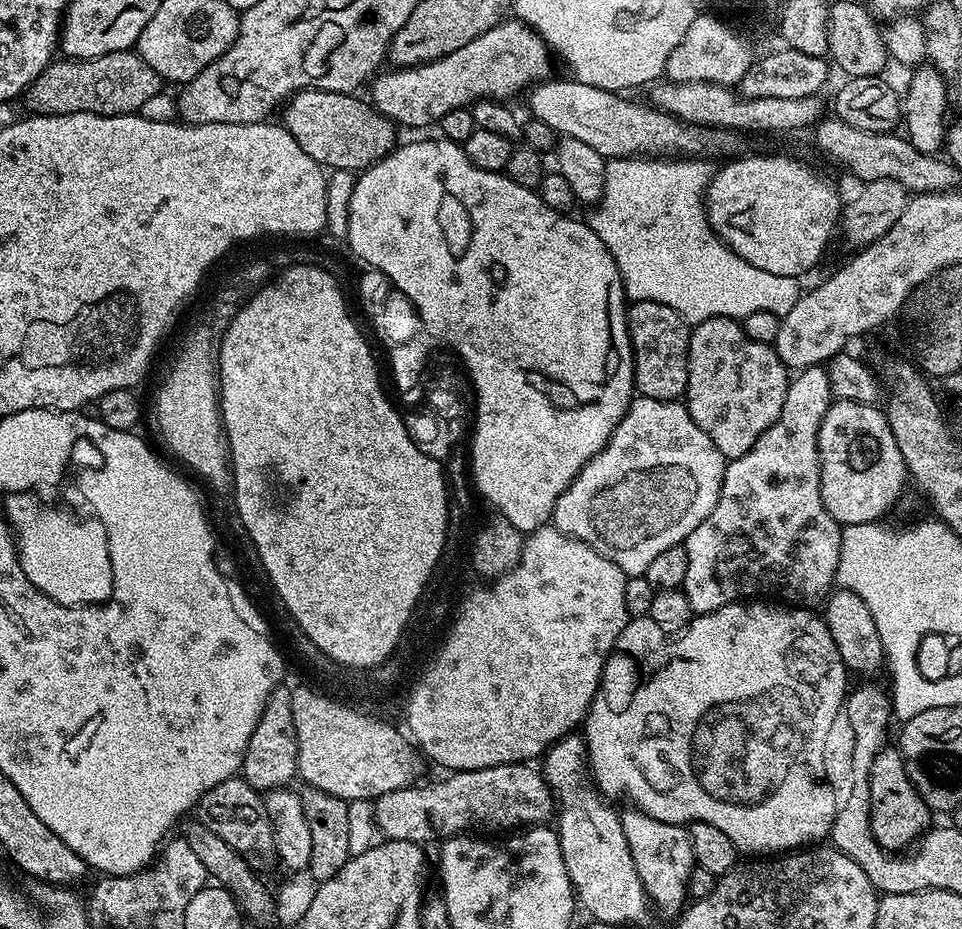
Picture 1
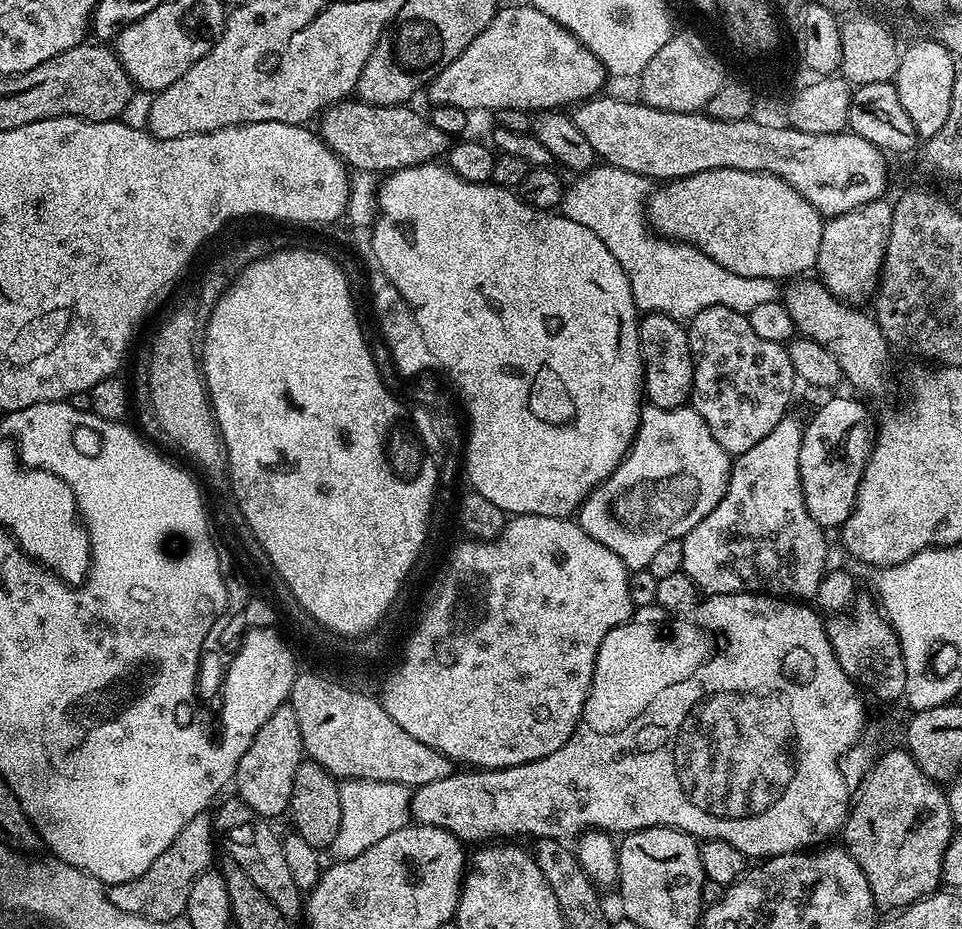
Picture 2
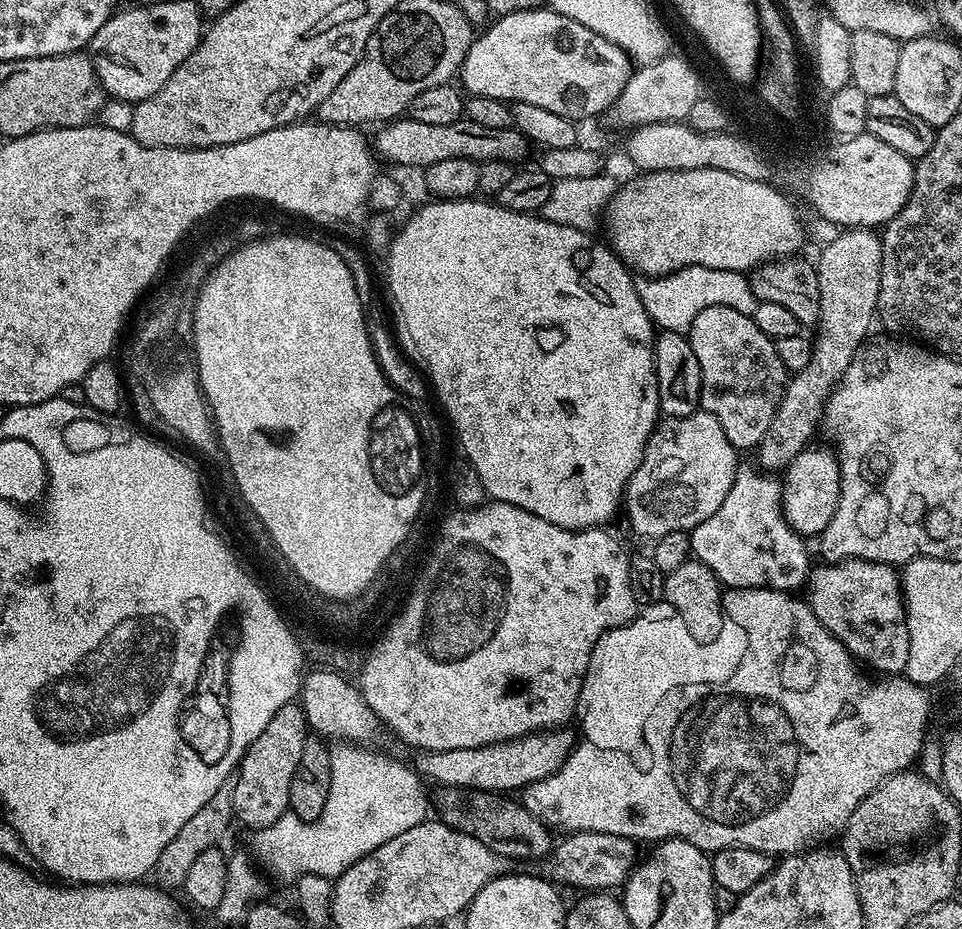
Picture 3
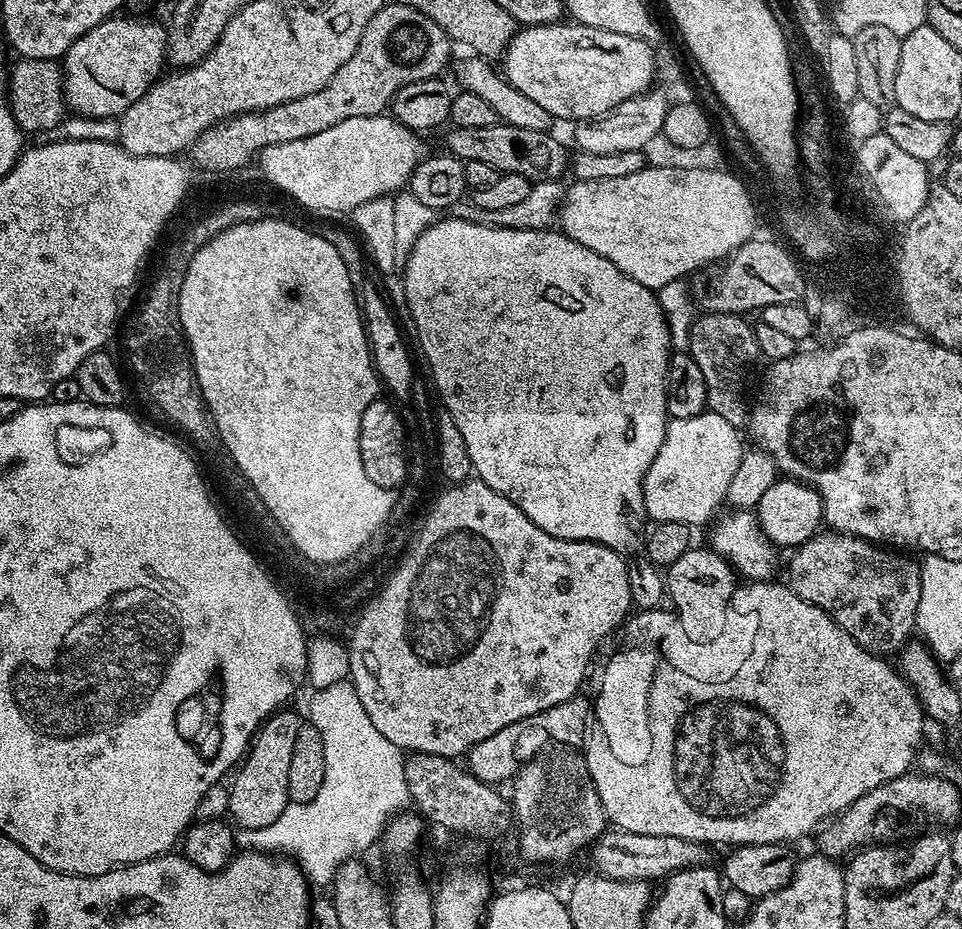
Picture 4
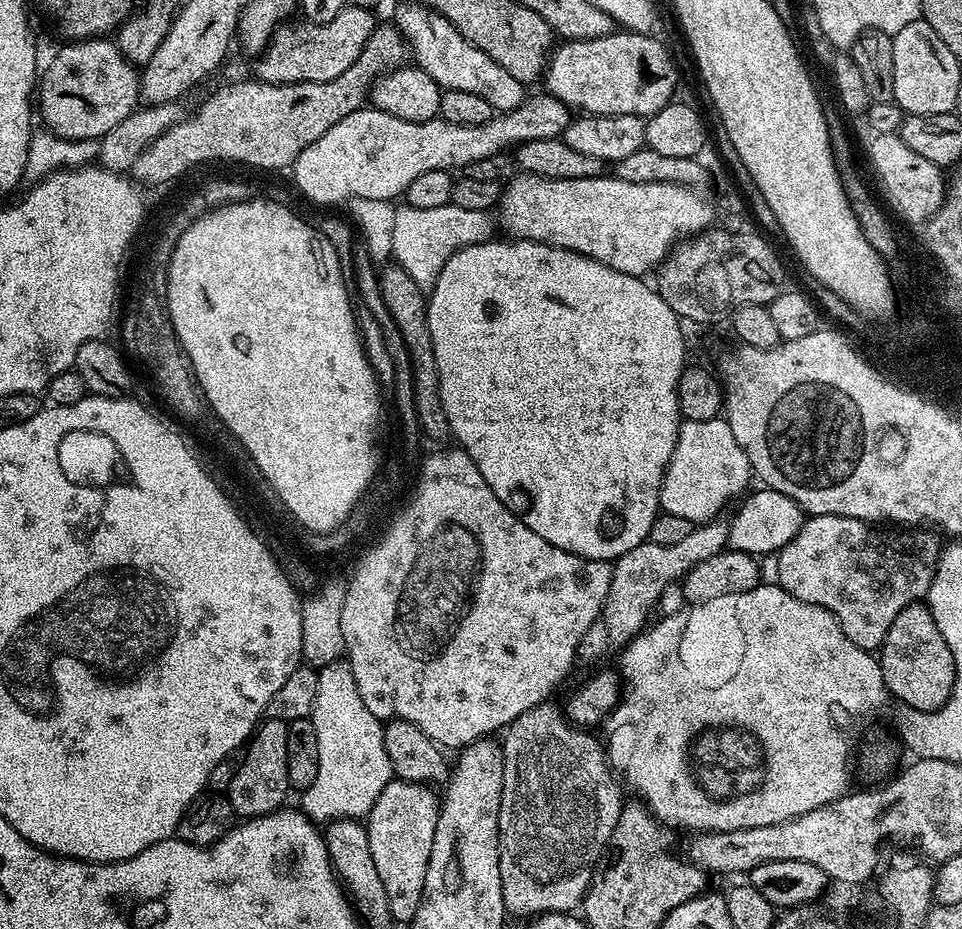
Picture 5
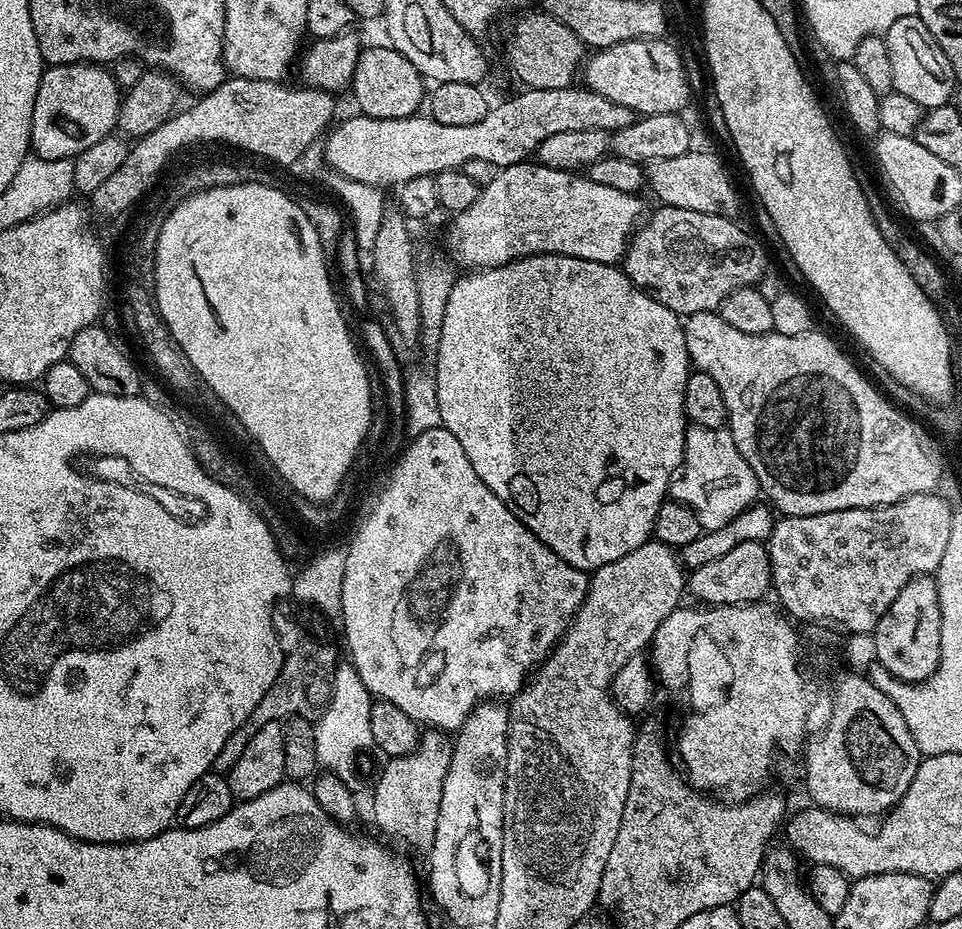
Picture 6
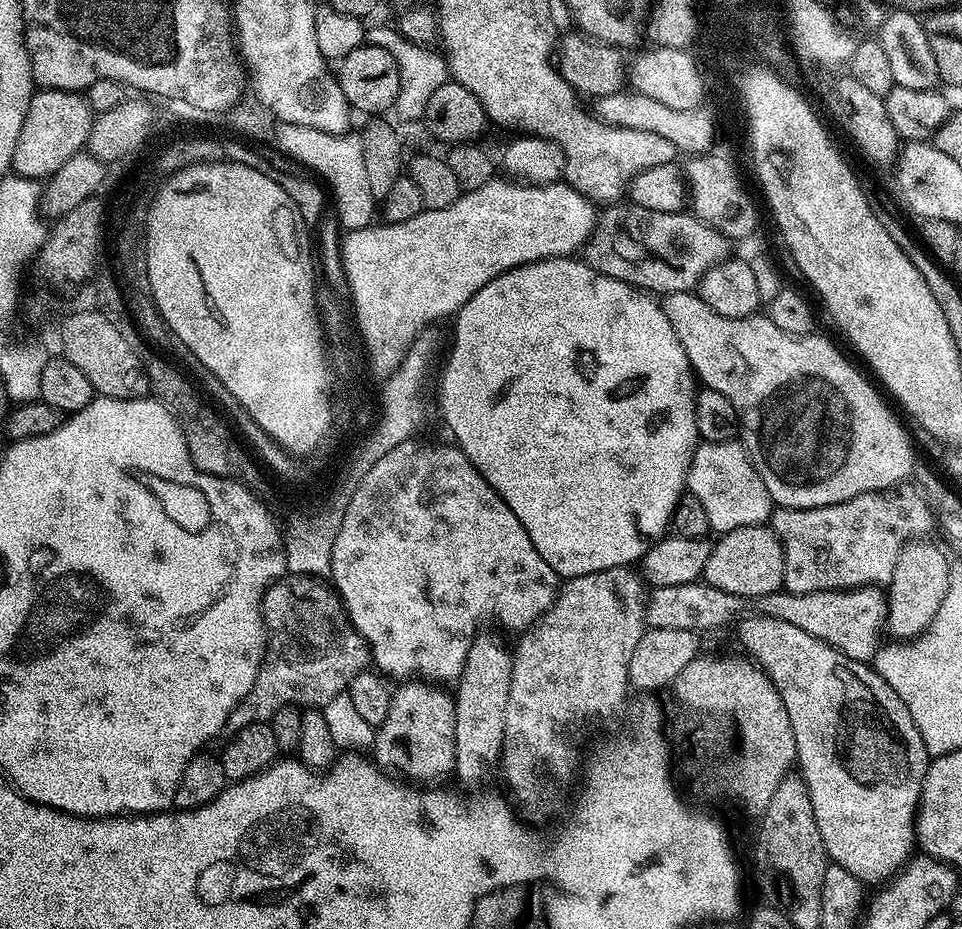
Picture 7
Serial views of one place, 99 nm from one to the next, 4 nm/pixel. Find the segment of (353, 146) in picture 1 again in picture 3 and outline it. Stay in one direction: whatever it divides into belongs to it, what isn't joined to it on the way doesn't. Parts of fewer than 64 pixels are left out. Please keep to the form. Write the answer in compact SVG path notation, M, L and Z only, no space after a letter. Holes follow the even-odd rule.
M397 118L381 123L375 132L374 152L381 161L389 160L392 164L417 170L429 168L434 166L434 162L443 162L450 158L470 158L477 162L501 160L516 166L524 162L519 160L526 159L528 148L530 149L530 141L515 126L494 129L465 118L446 126L434 126L432 123L418 122L411 118Z

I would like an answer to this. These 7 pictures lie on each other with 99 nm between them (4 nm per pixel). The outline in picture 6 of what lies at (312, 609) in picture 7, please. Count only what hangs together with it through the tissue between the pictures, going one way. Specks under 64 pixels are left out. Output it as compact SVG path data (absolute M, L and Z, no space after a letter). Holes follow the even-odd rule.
M292 620L279 621L278 635L280 637L280 649L284 652L284 665L278 674L278 678L270 690L254 706L250 718L226 738L226 746L218 750L218 758L214 758L211 771L227 774L238 762L242 750L246 750L246 742L252 735L260 729L262 725L271 720L281 722L288 719L289 716L307 716L309 718L319 717L324 707L328 704L328 699L332 693L332 676L336 673L338 657L336 657L336 648L332 644L327 644L324 640L319 640L316 636L311 636L300 624L295 624Z

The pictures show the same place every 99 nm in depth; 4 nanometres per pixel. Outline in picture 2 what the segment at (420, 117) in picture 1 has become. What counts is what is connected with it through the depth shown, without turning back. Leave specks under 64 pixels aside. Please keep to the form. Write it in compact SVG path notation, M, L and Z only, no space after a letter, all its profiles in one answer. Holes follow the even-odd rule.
M531 3L516 4L513 8L501 7L496 17L442 70L432 79L426 89L426 95L436 106L458 107L464 112L475 114L479 108L523 108L527 110L564 110L569 106L582 104L601 91L606 81L602 62L570 30L566 30L554 18L542 14L542 10L533 8Z

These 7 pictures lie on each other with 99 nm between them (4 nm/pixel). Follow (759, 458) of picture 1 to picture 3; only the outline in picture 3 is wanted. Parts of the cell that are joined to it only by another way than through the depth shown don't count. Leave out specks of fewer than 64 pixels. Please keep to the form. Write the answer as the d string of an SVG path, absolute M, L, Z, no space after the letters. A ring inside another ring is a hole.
M741 467L734 478L734 486L730 486L730 494L710 514L710 518L691 529L692 556L720 579L725 589L738 588L773 588L779 592L795 593L808 583L810 563L808 564L808 548L805 537L797 534L786 522L782 503L782 484L775 475L769 474L759 467Z

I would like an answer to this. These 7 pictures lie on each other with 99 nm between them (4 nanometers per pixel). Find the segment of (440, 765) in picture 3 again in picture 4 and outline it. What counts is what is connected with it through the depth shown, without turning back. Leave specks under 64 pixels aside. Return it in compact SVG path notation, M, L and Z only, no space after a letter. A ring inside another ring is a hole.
M584 694L571 696L566 702L558 702L558 706L550 706L550 710L542 710L530 718L522 718L522 722L514 722L498 730L498 734L490 734L490 738L478 742L466 753L466 767L484 784L500 786L500 783L511 781L516 773L528 763L541 755L540 744L553 740L556 746L576 746L576 743L588 732L588 724L594 720L594 704Z

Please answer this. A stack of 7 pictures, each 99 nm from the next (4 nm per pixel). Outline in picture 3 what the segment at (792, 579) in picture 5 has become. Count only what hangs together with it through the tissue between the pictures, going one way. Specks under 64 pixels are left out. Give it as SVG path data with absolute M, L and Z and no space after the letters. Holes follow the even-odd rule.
M869 560L820 562L809 571L806 592L809 592L806 603L814 618L818 618L865 669L876 674L900 674L907 669L908 614L904 610L902 576L893 565Z

